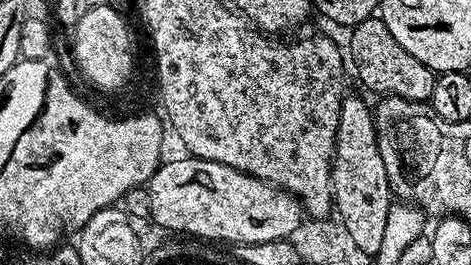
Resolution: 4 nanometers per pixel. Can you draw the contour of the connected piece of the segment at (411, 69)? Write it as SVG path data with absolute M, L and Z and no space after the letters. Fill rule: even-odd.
M370 17L357 24L348 32L349 51L347 47L347 59L357 70L361 83L369 91L374 91L374 96L384 97L394 95L403 97L407 101L424 103L433 98L433 81L435 72L419 57L411 57L395 37L391 37L391 29L379 17ZM353 62L353 63L352 63Z

